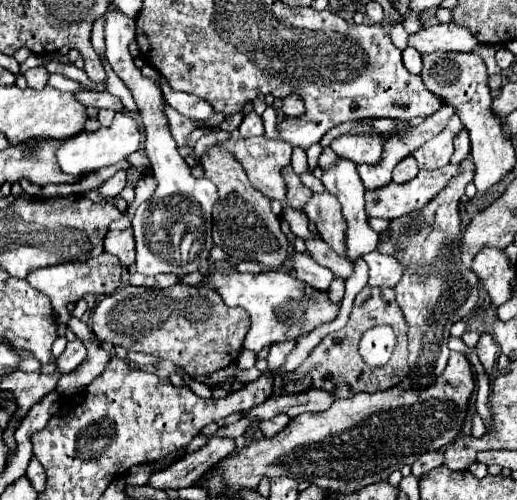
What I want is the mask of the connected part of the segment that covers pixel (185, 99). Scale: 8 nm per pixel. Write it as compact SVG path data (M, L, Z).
M163 76L161 78L161 90L163 90L163 98L167 100L167 104L171 104L171 108L175 108L179 114L191 118L191 120L201 120L207 122L211 116L215 116L213 108L199 96L191 96L187 92L175 92L171 90L171 86L167 84L167 80Z

